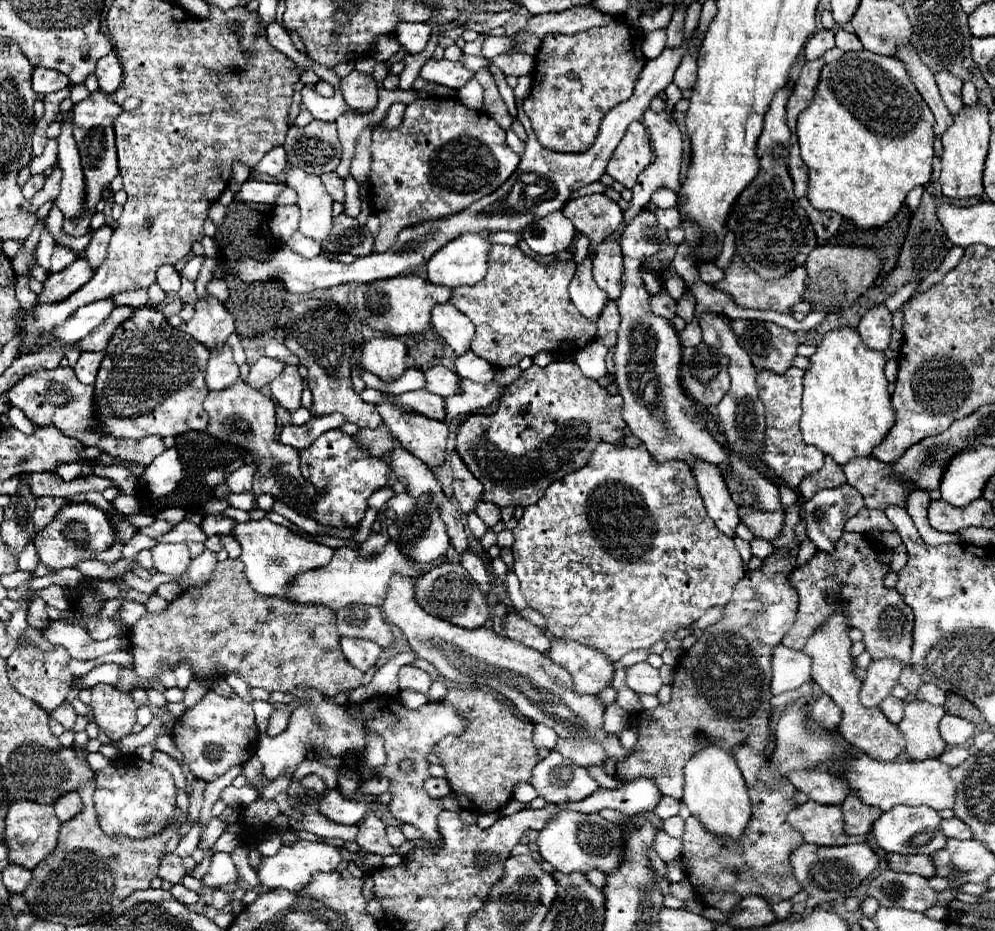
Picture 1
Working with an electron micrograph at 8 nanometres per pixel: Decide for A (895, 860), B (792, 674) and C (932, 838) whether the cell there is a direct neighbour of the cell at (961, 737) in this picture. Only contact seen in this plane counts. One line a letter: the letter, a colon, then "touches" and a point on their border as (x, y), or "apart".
A: apart
B: apart
C: apart

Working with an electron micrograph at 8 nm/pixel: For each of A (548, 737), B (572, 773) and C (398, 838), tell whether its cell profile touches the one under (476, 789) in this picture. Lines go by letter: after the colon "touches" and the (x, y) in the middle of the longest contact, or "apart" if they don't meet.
A: touches (532, 738)
B: touches (531, 770)
C: apart

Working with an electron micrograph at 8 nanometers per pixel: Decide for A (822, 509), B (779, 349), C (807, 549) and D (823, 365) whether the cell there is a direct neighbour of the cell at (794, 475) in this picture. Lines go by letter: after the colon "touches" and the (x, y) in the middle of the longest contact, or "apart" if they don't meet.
A: apart
B: touches (773, 370)
C: apart
D: touches (800, 418)

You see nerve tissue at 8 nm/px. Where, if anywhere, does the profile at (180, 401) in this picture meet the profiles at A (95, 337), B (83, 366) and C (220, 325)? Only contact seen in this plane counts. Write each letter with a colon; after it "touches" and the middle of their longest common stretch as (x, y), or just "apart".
A: touches (117, 327)
B: touches (99, 367)
C: touches (193, 338)

